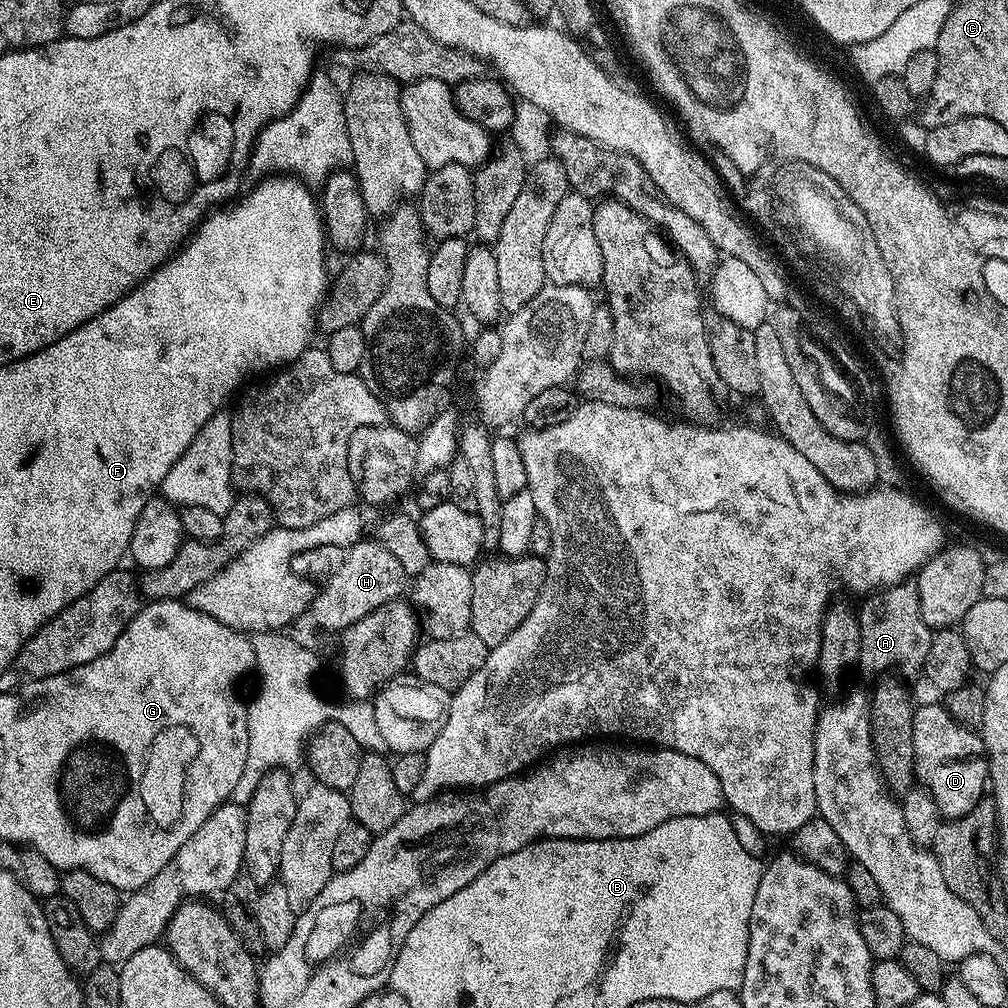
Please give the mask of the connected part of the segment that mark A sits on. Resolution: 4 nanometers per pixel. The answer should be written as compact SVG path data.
M912 582L889 584L863 597L864 605L858 608L860 622L860 654L858 668L864 672L888 674L892 668L923 669L924 659L930 650L933 629L922 622L916 585Z

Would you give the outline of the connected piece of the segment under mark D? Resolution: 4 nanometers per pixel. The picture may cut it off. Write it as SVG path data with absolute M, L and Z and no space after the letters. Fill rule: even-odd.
M943 703L924 704L912 714L912 767L915 779L934 798L941 817L949 820L962 818L962 814L970 814L974 806L985 799L988 778L988 754L984 750L984 742L979 731L958 723L947 711Z

